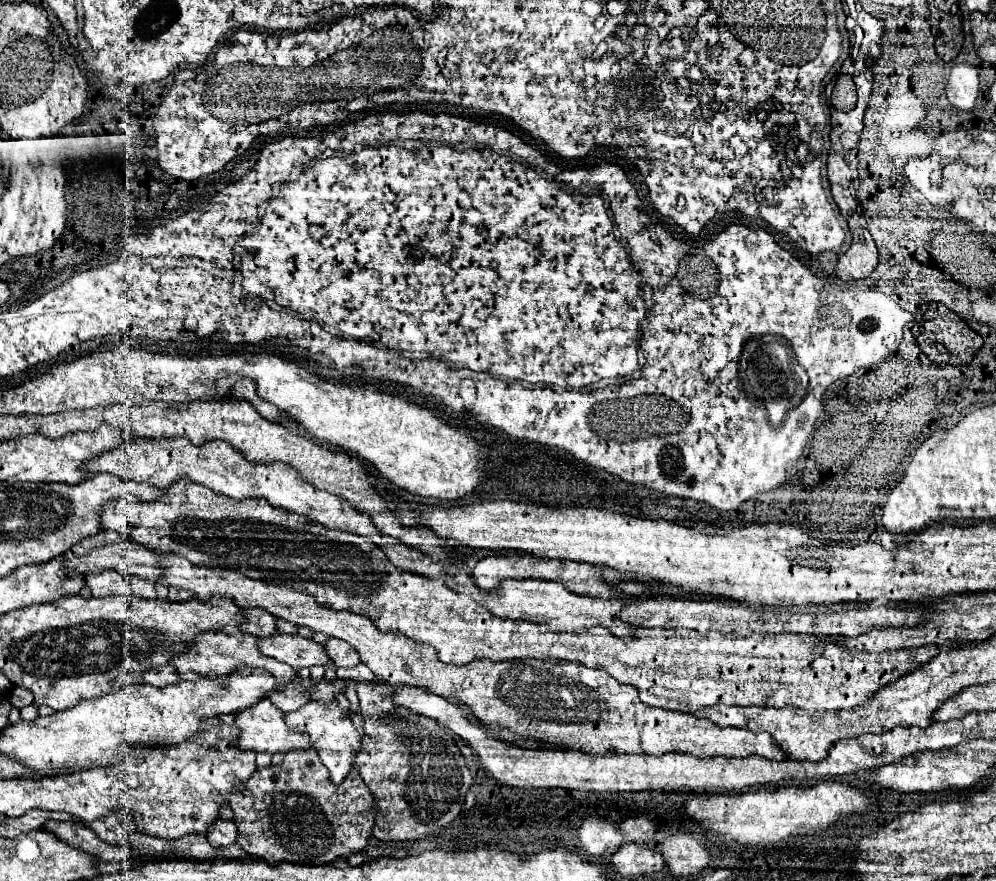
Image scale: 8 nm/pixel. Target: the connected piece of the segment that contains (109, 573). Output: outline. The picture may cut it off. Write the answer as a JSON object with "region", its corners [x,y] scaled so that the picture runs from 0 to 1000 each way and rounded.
{"region":[[[102,647],[98,652],[90,652],[86,656],[86,665],[92,670],[92,677],[112,677],[112,674],[129,674],[129,658],[114,647]]]}

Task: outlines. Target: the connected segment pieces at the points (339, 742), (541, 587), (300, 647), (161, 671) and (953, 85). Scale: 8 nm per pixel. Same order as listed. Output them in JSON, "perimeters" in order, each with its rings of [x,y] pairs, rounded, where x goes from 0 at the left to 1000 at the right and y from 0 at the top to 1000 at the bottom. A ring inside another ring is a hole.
{"perimeters":[[[[309,797],[309,799],[301,801],[297,808],[287,808],[285,817],[287,817],[287,822],[291,822],[291,826],[303,826],[311,835],[311,842],[317,849],[323,867],[331,874],[331,885],[335,890],[341,890],[347,883],[347,879],[351,876],[351,872],[355,869],[355,860],[361,849],[361,833],[357,831],[349,808],[343,806],[337,797],[333,797],[333,799]]],[[[508,658],[494,674],[490,672],[488,688],[500,701],[514,704],[536,704],[540,708],[550,708],[556,715],[580,715],[592,711],[608,711],[612,713],[620,695],[627,690],[627,681],[594,681],[584,679],[574,672],[564,670],[564,663],[552,658]]],[[[277,717],[269,724],[259,724],[257,731],[265,745],[291,754],[295,760],[311,758],[317,754],[331,756],[331,749],[327,749],[327,740],[323,740],[323,733],[319,729],[297,720]]],[[[171,754],[167,756],[157,756],[145,763],[145,774],[153,776],[153,779],[167,779],[167,776],[175,776],[175,774],[183,774],[181,767],[175,763],[175,758],[171,758]]],[[[958,73],[952,89],[950,111],[964,125],[976,125],[984,101],[983,84],[976,73]]]]}

